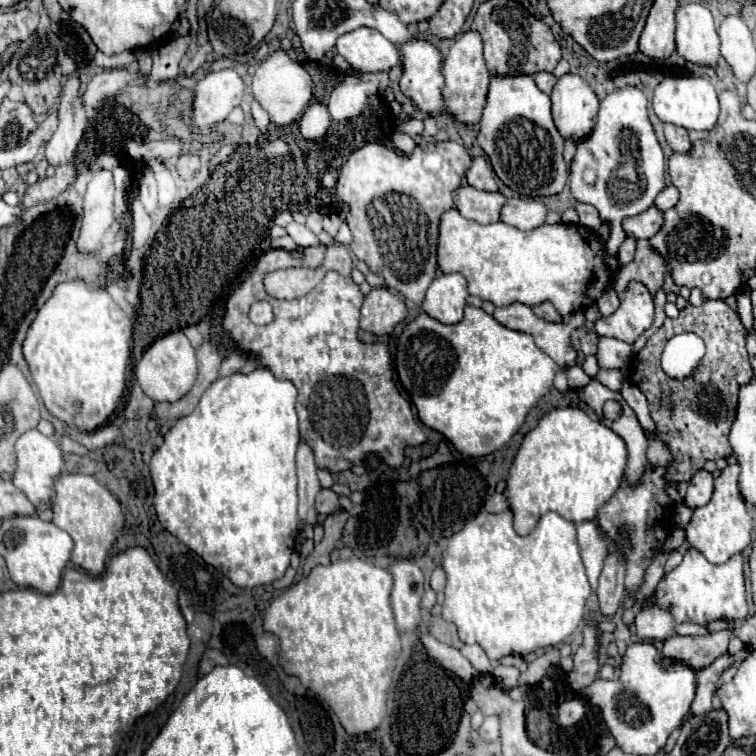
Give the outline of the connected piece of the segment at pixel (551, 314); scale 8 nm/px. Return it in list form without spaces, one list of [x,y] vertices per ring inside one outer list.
[[[548,302],[534,306],[534,314],[540,316],[542,320],[548,320],[548,322],[562,322],[562,316],[556,312],[554,304],[548,304]]]

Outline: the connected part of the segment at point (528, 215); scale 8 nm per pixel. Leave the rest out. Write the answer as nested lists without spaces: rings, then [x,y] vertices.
[[[508,198],[506,206],[502,208],[502,222],[516,226],[520,230],[532,230],[546,222],[548,208],[540,200],[532,198]]]

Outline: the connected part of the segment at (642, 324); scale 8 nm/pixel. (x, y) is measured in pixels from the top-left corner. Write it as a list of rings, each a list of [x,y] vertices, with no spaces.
[[[630,282],[620,306],[614,314],[596,320],[596,332],[600,336],[612,336],[624,342],[634,342],[654,322],[654,298],[650,290],[640,282]]]

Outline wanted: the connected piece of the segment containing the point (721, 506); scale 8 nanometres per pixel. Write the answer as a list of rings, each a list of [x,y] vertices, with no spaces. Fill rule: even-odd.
[[[732,464],[722,470],[722,474],[714,480],[714,494],[712,500],[706,506],[694,508],[692,520],[686,526],[686,540],[692,548],[700,550],[708,562],[712,564],[724,564],[734,554],[742,552],[750,544],[750,532],[752,532],[752,514],[748,510],[746,500],[740,496],[738,486],[740,466]]]

